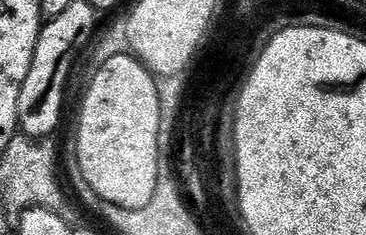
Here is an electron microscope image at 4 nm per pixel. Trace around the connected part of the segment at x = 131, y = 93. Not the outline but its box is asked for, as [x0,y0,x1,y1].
[76,53,159,209]

